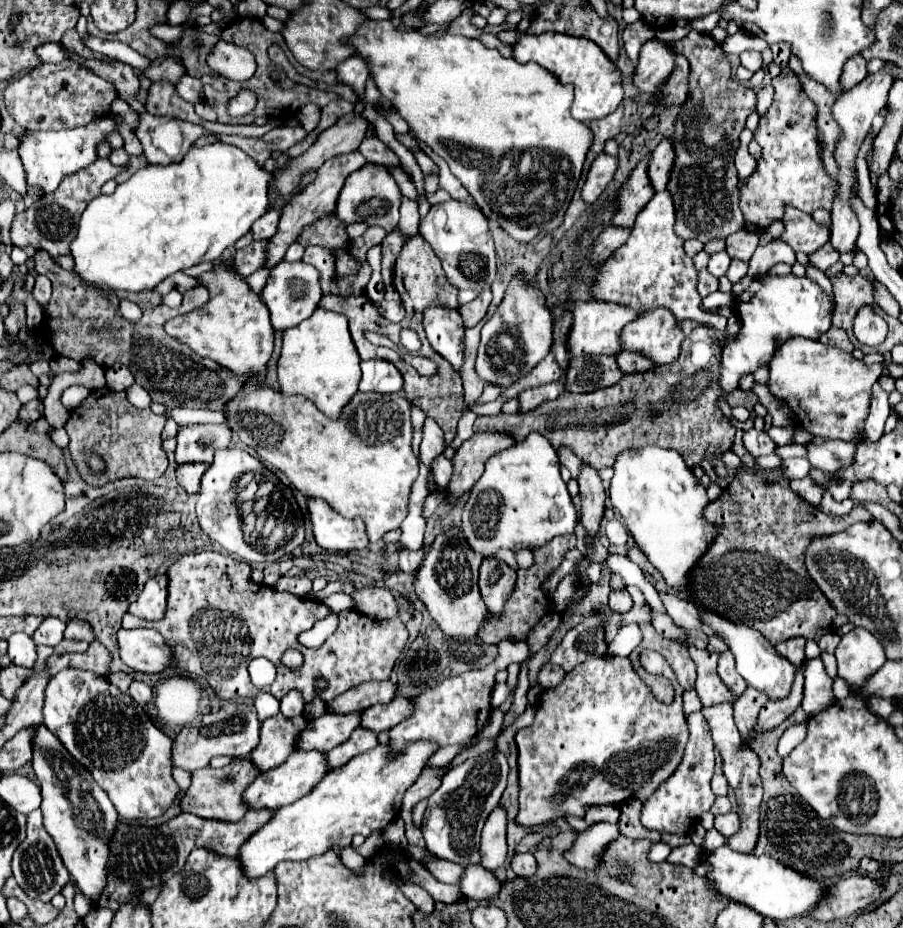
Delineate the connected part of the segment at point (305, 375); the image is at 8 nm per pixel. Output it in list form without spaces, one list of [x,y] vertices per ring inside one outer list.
[[[318,308],[298,326],[284,330],[282,354],[278,360],[278,380],[284,394],[302,394],[326,416],[338,418],[346,402],[358,392],[360,376],[360,358],[354,350],[354,342],[350,342],[344,314]]]

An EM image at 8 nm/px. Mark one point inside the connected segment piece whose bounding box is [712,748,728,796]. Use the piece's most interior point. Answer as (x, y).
(719, 783)

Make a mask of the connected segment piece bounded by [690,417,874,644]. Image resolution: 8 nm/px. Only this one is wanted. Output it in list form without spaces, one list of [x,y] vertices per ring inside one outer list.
[[[730,418],[730,422],[736,428],[732,450],[740,456],[742,468],[720,498],[704,510],[704,518],[718,526],[718,534],[702,562],[690,572],[690,592],[694,592],[690,600],[698,608],[714,610],[722,618],[730,618],[730,622],[758,630],[770,644],[796,636],[818,642],[824,628],[826,634],[830,632],[838,612],[810,578],[804,554],[814,538],[842,532],[854,522],[872,522],[874,516],[858,504],[850,516],[830,518],[794,494],[780,468],[752,470],[754,460],[744,450],[742,434],[753,427],[753,418],[745,422]]]

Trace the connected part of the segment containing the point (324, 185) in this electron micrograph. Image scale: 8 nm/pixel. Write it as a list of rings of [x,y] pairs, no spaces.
[[[356,150],[356,152],[350,152],[350,154],[342,154],[342,156],[338,156],[338,158],[334,156],[334,158],[330,158],[330,160],[324,162],[324,166],[318,170],[316,180],[310,182],[300,194],[296,194],[296,196],[282,208],[282,218],[280,218],[278,232],[276,232],[274,238],[270,238],[270,242],[268,242],[268,246],[266,246],[268,258],[266,258],[264,268],[274,268],[274,266],[284,258],[288,246],[296,242],[298,234],[300,234],[306,226],[310,226],[310,222],[314,222],[314,220],[318,220],[318,218],[324,218],[324,214],[332,214],[332,212],[334,212],[334,208],[336,208],[336,198],[338,198],[338,194],[340,194],[340,190],[342,190],[342,186],[344,186],[346,176],[348,176],[350,172],[362,168],[364,164],[366,164],[366,158],[364,158],[358,150]]]

